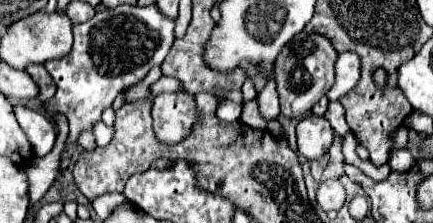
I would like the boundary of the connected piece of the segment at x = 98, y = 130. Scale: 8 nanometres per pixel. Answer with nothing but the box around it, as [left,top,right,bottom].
[93,121,113,147]

